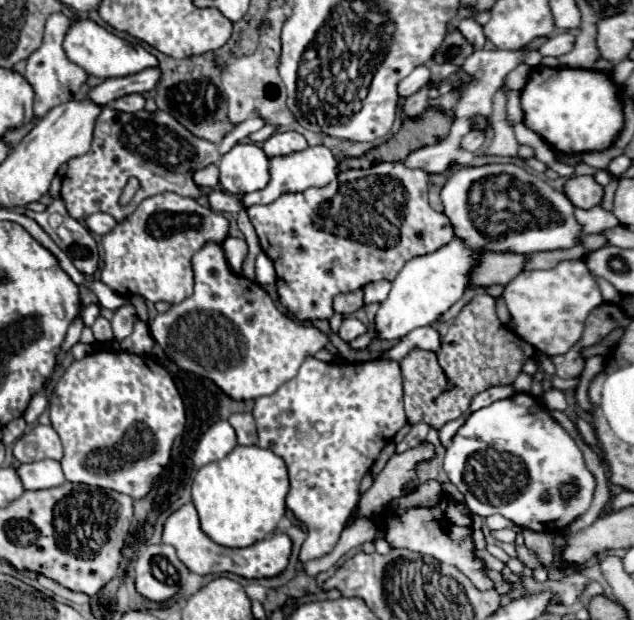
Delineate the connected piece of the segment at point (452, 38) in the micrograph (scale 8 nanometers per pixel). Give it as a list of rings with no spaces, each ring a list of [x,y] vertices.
[[[451,28],[437,52],[437,58],[443,60],[443,62],[451,62],[455,66],[463,66],[465,58],[473,54],[473,44],[467,42],[467,38],[457,30],[457,28]]]

